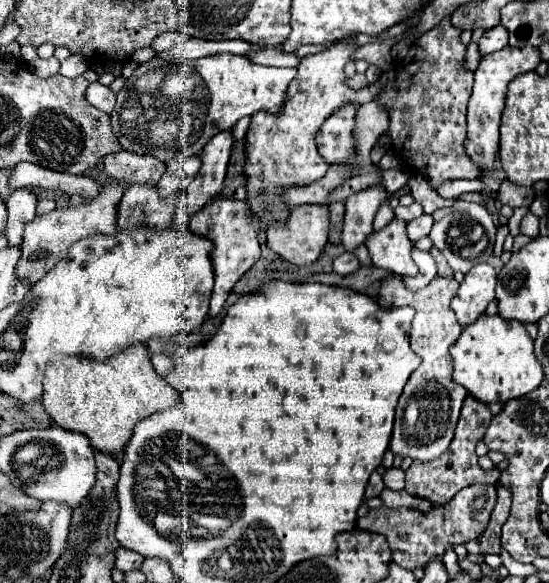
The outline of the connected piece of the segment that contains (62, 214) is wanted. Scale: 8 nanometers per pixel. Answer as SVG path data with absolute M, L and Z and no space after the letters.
M113 181L113 185L103 185L101 193L95 199L83 201L79 205L57 207L51 213L37 215L29 225L25 225L25 239L21 247L23 255L17 265L17 277L37 283L47 271L51 271L67 255L69 247L75 241L85 239L93 233L115 233L117 231L117 209L119 209L119 201L123 193L125 193L125 187Z

